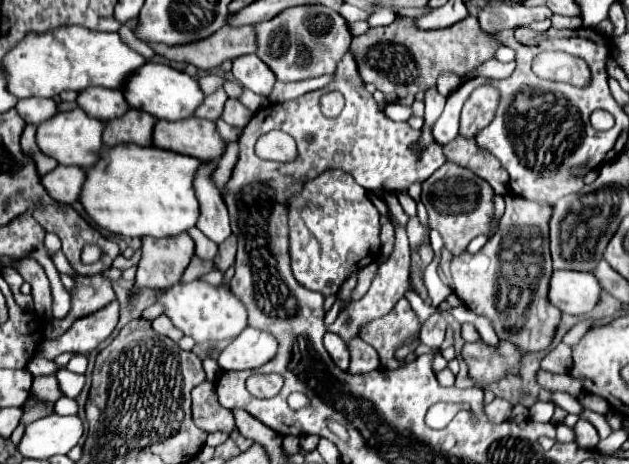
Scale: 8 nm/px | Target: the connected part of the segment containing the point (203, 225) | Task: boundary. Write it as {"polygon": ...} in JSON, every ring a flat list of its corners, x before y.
{"polygon":[[206,161,206,163,200,163,194,175,194,191,200,203,200,217,196,221,196,227,210,241,220,245,230,235,230,221,228,221,228,211,222,201,220,189,212,179,214,169,216,169,216,161]]}

